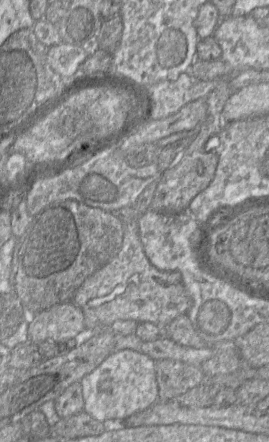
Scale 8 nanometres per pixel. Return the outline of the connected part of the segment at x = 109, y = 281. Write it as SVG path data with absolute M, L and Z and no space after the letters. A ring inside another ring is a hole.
M137 220L124 223L119 252L83 282L71 301L83 312L86 334L102 331L118 320L150 322L166 328L177 316L186 314L191 306L181 274L161 271L148 260L139 237Z

